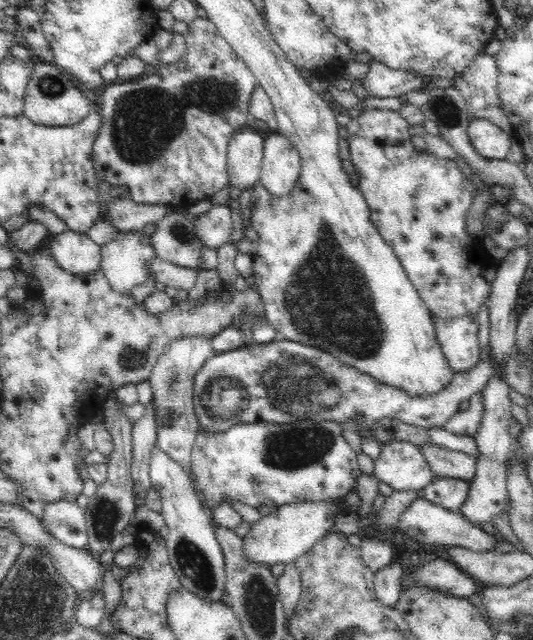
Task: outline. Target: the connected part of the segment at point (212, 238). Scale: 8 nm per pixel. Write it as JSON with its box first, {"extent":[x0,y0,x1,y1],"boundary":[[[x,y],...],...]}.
{"extent":[194,204,232,248],"boundary":[[[215,204],[209,212],[197,216],[194,229],[206,247],[219,248],[231,241],[232,221],[229,206]]]}

